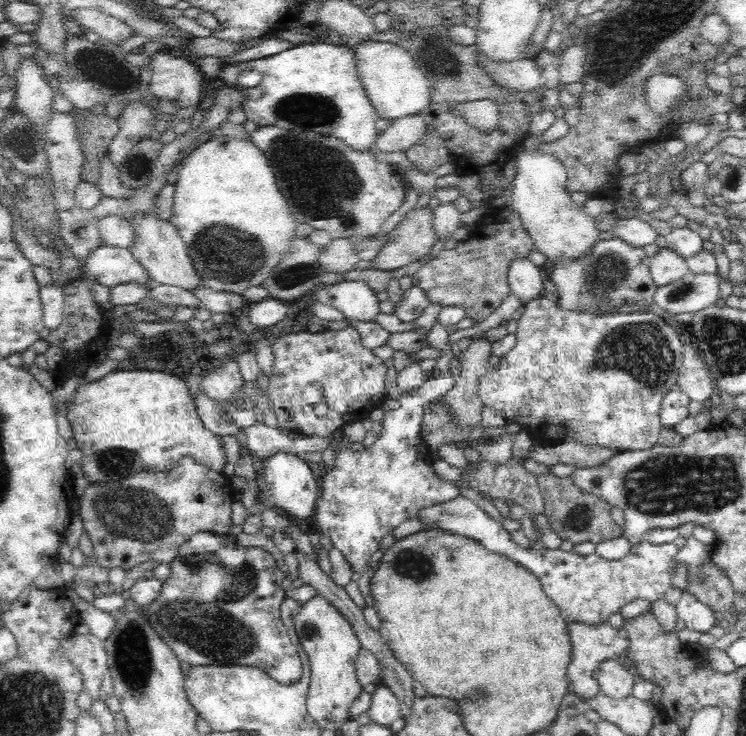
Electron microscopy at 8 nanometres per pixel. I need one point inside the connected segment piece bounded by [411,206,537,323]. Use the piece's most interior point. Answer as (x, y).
(473, 275)

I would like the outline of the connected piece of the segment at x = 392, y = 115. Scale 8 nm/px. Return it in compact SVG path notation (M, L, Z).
M372 39L358 42L354 49L360 82L380 118L394 122L409 115L423 116L431 102L432 87L410 52L399 44Z

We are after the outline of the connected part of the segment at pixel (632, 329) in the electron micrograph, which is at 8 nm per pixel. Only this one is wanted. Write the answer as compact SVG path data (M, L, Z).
M546 297L531 300L517 320L515 347L499 358L500 368L480 376L477 388L482 404L524 426L530 438L542 444L578 441L584 445L623 450L648 450L658 444L663 429L659 410L663 396L678 385L683 343L660 311L588 314L562 310Z

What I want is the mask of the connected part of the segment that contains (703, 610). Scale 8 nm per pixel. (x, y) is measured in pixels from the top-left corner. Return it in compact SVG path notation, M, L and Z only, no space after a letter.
M687 591L683 592L675 608L678 620L690 631L708 635L710 628L719 624L712 609Z

